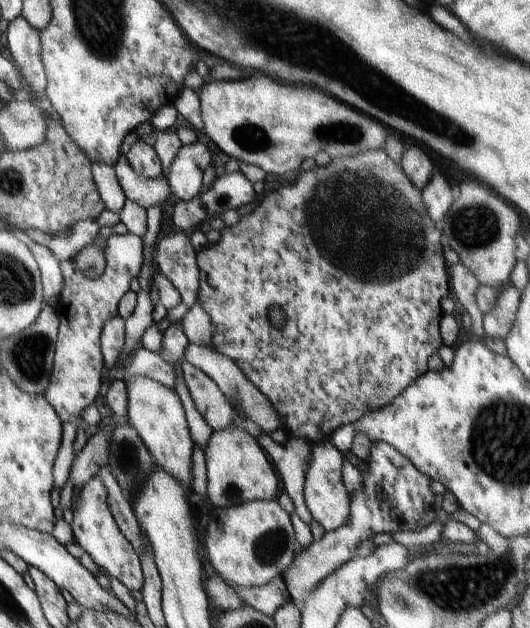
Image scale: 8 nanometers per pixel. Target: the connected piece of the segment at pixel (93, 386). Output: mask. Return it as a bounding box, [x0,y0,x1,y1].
[45,232,143,424]

